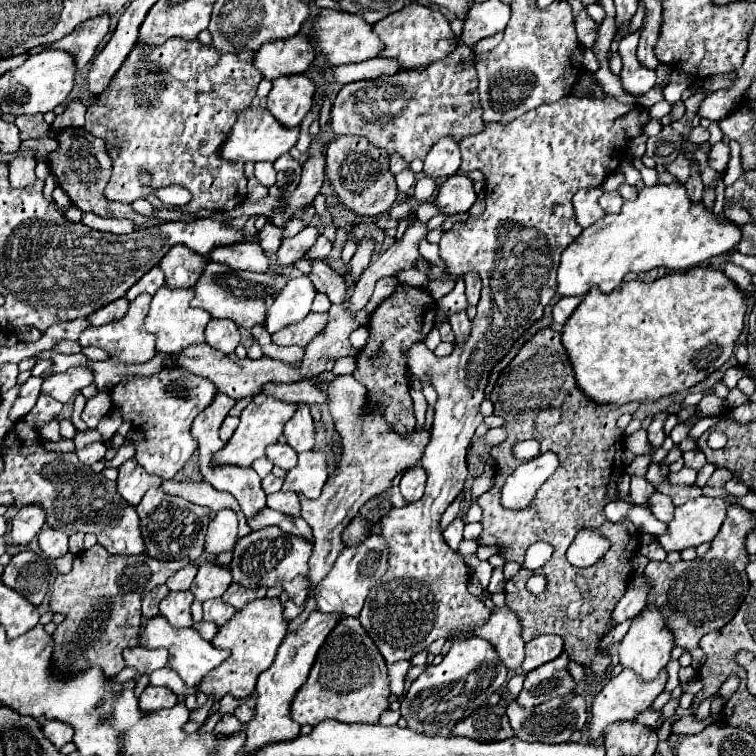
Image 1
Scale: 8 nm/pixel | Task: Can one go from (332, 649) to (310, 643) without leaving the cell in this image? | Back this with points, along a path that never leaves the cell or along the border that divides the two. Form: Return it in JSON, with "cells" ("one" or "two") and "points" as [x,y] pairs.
{"cells":"two","points":[[297,722],[290,715],[291,702],[297,690],[307,681],[321,646],[325,643],[331,630],[338,624],[339,618],[342,618],[342,615]]}

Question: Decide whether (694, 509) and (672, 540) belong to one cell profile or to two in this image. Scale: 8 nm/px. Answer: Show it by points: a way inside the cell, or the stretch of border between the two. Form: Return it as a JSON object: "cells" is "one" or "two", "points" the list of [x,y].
{"cells":"one","points":[[683,525]]}

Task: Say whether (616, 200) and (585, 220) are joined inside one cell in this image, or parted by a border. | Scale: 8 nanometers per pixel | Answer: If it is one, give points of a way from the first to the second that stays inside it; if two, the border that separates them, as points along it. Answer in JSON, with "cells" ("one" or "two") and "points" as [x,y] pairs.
{"cells":"two","points":[[606,192],[599,198],[600,207],[603,208],[606,214]]}

